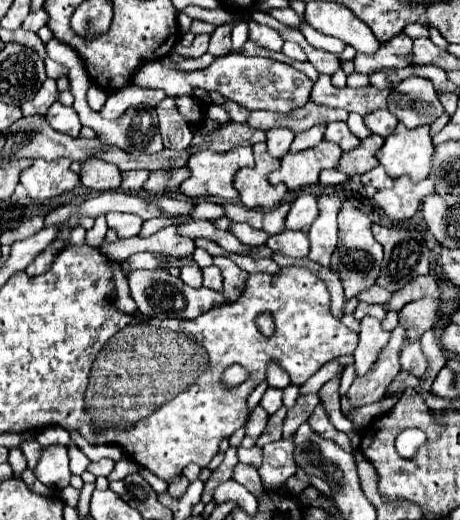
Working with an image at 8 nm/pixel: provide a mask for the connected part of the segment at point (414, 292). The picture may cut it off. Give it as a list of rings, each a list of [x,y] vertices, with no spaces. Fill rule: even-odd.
[[[431,275],[413,279],[403,289],[395,291],[391,295],[391,299],[383,305],[383,309],[387,309],[387,311],[399,311],[403,305],[407,305],[411,301],[417,301],[417,299],[423,299],[423,297],[435,297],[435,299],[439,299],[439,287],[437,287],[437,283],[435,283],[435,279]]]

